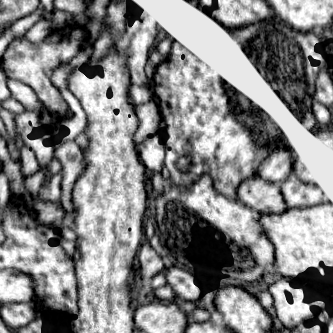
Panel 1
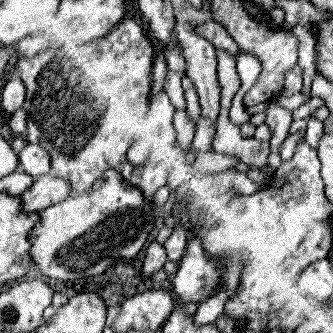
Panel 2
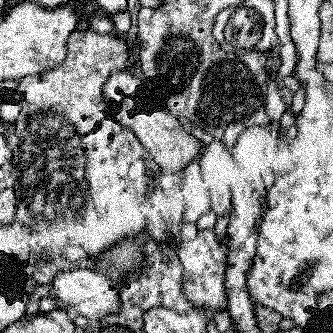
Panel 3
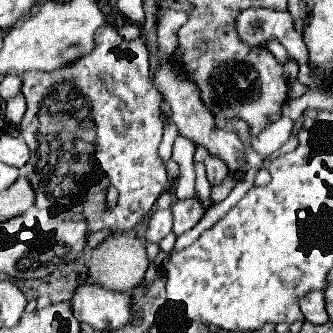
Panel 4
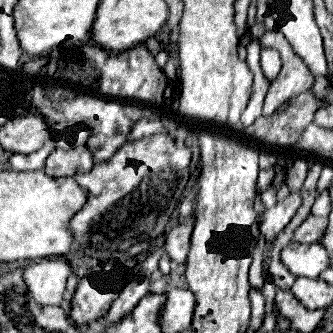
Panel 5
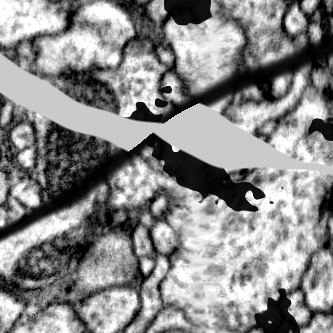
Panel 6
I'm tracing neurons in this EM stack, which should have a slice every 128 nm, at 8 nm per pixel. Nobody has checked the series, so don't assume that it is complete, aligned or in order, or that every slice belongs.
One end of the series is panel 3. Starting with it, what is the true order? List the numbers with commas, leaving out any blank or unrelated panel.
3, 4, 6, 2, 1, 5

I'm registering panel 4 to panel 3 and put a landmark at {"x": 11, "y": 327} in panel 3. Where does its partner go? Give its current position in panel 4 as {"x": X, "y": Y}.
{"x": 2, "y": 330}

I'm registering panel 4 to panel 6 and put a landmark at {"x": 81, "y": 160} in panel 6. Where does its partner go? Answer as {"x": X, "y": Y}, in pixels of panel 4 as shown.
{"x": 69, "y": 117}

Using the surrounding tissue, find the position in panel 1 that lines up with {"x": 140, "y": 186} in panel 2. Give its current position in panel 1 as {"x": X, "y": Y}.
{"x": 184, "y": 194}

